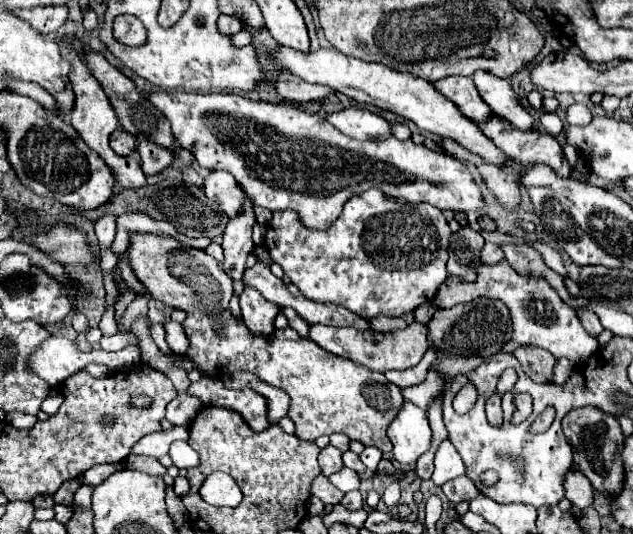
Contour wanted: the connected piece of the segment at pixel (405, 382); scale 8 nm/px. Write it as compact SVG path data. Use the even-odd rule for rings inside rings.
M429 348L429 350L425 352L423 360L421 360L419 364L415 364L413 368L407 368L407 370L391 370L391 372L387 372L385 376L387 376L389 382L397 384L399 388L415 386L415 384L419 384L419 382L425 380L427 370L429 370L429 364L431 364L431 360L435 360L435 356L437 356L437 352L433 352L433 348Z

